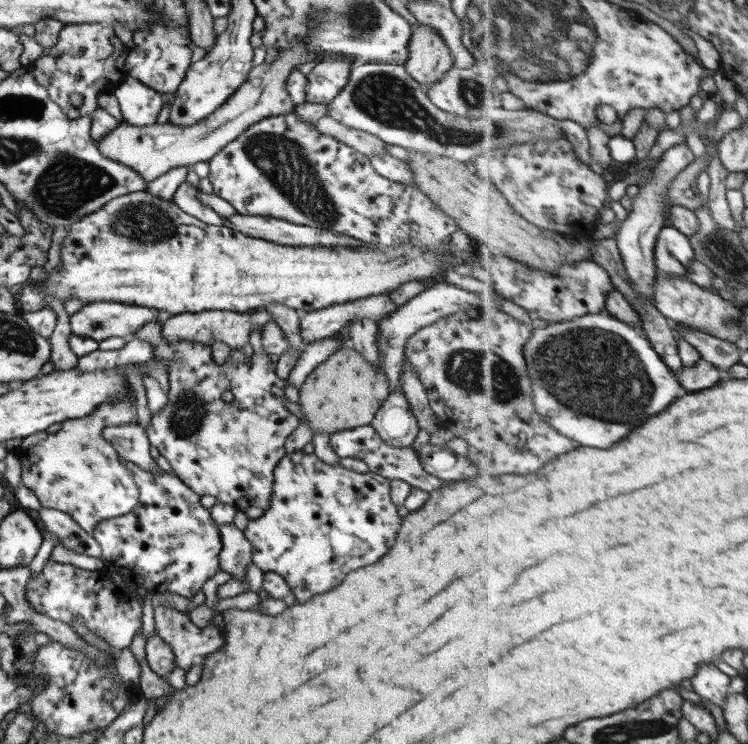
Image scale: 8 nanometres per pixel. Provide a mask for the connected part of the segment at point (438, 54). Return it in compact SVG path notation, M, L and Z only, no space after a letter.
M416 22L409 41L408 60L404 68L425 90L430 83L446 77L452 66L452 55L444 40L432 27Z

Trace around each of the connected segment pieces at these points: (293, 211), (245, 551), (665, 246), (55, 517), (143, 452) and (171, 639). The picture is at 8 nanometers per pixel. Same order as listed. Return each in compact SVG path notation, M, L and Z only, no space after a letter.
M294 112L272 115L229 142L209 161L209 179L213 194L227 200L238 213L284 219L292 224L324 228L356 238L366 245L384 247L414 243L430 251L446 253L450 235L458 230L455 219L445 214L426 194L415 186L393 182L372 168L369 158L302 121Z
M232 524L218 525L222 543L220 571L231 574L232 579L246 579L248 563L252 561L252 545L242 530Z
M664 227L656 248L658 274L660 271L668 275L688 278L688 269L696 258L696 250L691 238L676 227Z
M42 507L40 512L40 524L44 532L50 532L54 536L54 546L64 546L76 554L86 554L92 558L102 556L102 550L98 541L82 530L76 522L68 517L68 514L53 508Z
M138 425L106 427L102 437L115 447L117 454L128 462L134 462L144 472L156 474L156 462L150 456L150 447L146 429Z
M164 603L153 608L155 630L158 631L160 638L164 639L171 645L173 654L175 655L176 667L178 671L186 672L192 665L202 658L212 654L214 651L220 650L225 643L225 637L222 636L221 629L213 624L201 628L196 626L187 613L180 612L174 607L168 607Z

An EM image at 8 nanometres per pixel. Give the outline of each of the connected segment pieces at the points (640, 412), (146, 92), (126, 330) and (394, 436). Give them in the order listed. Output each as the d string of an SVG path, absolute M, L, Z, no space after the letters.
M604 311L533 329L533 335L523 350L528 358L530 374L536 376L534 382L538 382L534 386L536 396L533 398L537 412L564 436L570 436L584 447L612 448L632 433L640 422L660 414L668 404L686 394L681 383L682 374L664 362L642 322L644 318L640 323L626 323L624 319Z
M130 76L112 93L118 99L123 121L128 125L153 125L164 107L161 92Z
M96 301L70 315L71 334L101 341L111 336L129 339L148 322L168 318L166 312L122 302Z
M401 389L391 392L387 403L376 412L370 426L387 444L397 448L412 447L420 429Z

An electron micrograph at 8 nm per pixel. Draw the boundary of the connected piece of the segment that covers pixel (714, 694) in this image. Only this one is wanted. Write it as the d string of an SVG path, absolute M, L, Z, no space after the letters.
M714 664L700 667L698 674L694 676L691 684L700 696L721 708L728 704L729 695L732 694L730 687L732 678L726 672L722 672L720 668L714 666Z

